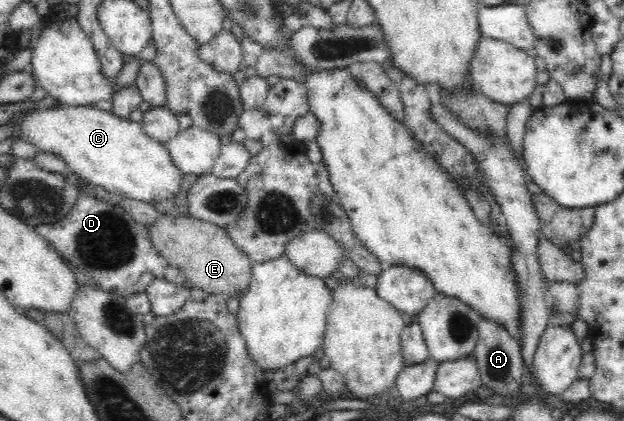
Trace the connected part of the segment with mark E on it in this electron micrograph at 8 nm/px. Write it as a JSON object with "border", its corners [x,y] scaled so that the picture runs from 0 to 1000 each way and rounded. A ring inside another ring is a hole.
{"border":[[[256,508],[256,523],[236,542],[244,580],[260,613],[264,613],[272,632],[287,637],[309,682],[319,684],[330,701],[349,701],[362,713],[391,705],[404,665],[404,622],[401,610],[378,584],[362,544],[304,513],[269,508]]]}

